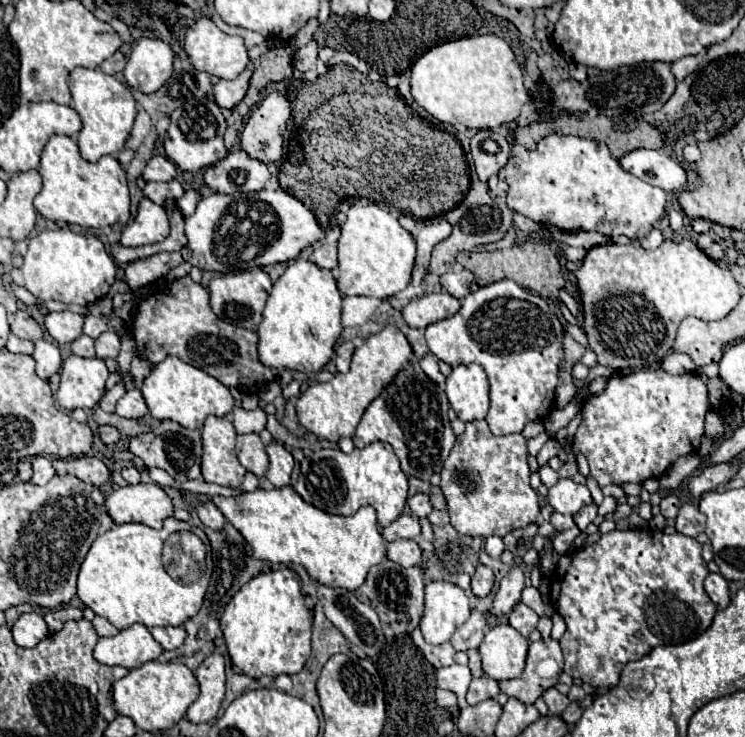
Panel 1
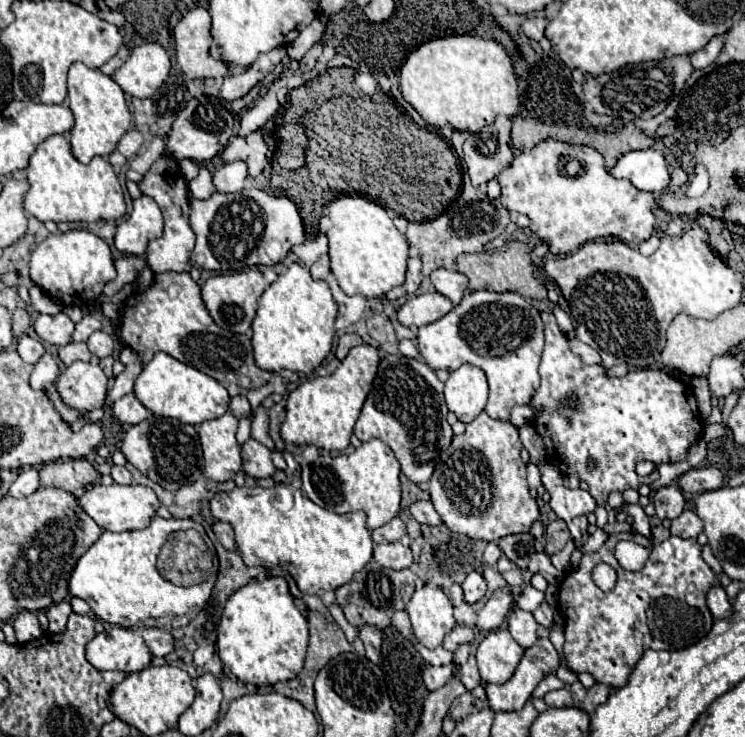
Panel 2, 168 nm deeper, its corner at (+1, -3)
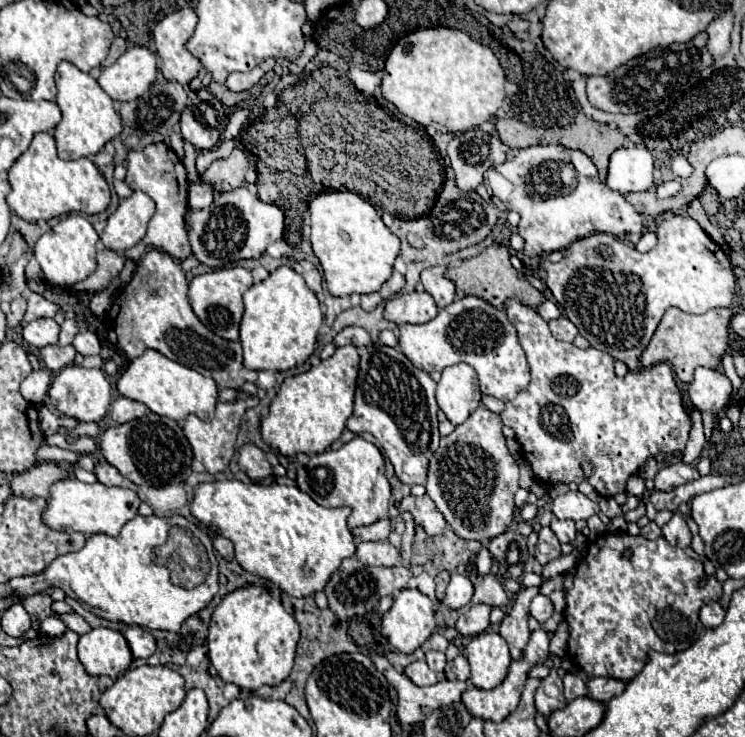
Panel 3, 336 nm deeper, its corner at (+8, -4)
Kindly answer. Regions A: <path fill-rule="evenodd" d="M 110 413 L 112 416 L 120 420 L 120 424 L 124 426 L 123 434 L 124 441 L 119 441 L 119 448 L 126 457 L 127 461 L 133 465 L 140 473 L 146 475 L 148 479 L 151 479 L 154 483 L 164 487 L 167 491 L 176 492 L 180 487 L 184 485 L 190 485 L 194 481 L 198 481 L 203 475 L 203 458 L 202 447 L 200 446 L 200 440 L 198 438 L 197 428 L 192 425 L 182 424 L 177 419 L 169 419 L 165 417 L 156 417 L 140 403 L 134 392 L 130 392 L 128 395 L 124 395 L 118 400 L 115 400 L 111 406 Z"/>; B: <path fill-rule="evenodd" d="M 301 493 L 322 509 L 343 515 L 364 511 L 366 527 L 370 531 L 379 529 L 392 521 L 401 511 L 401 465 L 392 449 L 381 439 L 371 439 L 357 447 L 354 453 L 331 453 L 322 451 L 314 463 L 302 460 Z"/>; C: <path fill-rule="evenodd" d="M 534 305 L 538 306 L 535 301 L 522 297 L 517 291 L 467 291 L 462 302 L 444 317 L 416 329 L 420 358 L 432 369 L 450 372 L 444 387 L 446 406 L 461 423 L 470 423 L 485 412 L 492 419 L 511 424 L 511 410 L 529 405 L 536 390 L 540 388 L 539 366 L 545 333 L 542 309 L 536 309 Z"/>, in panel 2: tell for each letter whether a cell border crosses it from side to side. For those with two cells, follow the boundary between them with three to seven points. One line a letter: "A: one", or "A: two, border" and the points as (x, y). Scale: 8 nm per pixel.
A: two, border (151, 414), (140, 422), (124, 427)
B: one
C: two, border (450, 372), (462, 363), (469, 363), (477, 366), (484, 373), (488, 386), (485, 411)

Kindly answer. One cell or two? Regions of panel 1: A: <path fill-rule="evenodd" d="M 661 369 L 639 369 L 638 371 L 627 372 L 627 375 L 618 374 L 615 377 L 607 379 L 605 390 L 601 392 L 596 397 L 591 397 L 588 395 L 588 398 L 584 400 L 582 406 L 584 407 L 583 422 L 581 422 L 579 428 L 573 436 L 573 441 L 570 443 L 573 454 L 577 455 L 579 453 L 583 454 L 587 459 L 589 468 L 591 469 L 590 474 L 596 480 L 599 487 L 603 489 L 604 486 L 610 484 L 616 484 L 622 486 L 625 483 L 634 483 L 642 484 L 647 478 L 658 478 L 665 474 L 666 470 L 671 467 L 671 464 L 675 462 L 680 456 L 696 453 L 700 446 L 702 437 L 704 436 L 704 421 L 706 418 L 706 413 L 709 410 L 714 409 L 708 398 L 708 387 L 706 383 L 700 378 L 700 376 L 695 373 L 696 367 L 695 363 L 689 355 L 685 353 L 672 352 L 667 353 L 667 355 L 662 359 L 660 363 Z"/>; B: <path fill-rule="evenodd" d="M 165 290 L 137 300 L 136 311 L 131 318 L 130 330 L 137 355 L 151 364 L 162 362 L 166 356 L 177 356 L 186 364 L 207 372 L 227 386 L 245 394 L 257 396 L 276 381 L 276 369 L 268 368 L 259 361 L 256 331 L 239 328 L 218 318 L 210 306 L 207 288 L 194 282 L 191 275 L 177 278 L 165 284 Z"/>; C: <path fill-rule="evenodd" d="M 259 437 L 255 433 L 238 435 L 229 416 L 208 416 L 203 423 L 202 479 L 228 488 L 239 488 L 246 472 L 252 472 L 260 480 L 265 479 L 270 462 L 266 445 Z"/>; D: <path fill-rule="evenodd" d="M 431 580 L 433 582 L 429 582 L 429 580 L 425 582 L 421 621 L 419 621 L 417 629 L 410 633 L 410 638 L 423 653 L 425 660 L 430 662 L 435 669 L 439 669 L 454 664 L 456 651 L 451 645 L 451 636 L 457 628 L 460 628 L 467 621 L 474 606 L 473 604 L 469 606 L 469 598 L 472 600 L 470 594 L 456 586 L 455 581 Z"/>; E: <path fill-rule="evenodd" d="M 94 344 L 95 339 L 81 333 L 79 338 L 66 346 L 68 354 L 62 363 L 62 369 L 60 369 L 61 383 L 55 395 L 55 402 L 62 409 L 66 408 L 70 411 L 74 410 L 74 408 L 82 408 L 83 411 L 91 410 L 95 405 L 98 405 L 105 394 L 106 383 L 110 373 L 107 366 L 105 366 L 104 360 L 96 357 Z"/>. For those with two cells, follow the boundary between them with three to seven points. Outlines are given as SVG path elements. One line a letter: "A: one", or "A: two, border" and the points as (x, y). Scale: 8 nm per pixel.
A: two, border (661, 369), (673, 374), (694, 373)
B: one
C: two, border (237, 434), (235, 438), (235, 451), (238, 461), (246, 471)
D: two, border (418, 626), (422, 637), (429, 643), (437, 644), (449, 641)
E: two, border (68, 354), (75, 353), (83, 357), (95, 357)

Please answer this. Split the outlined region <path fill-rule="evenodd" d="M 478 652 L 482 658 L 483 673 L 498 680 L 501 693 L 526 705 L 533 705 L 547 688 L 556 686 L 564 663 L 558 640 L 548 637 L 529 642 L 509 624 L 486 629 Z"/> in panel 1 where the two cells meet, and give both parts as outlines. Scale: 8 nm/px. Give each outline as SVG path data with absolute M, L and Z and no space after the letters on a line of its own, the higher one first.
M509 624L486 629L478 652L482 669L493 680L518 678L526 664L529 641Z
M552 637L529 642L526 664L518 678L498 681L499 690L508 698L533 705L547 688L555 687L562 673L563 654L558 640Z

